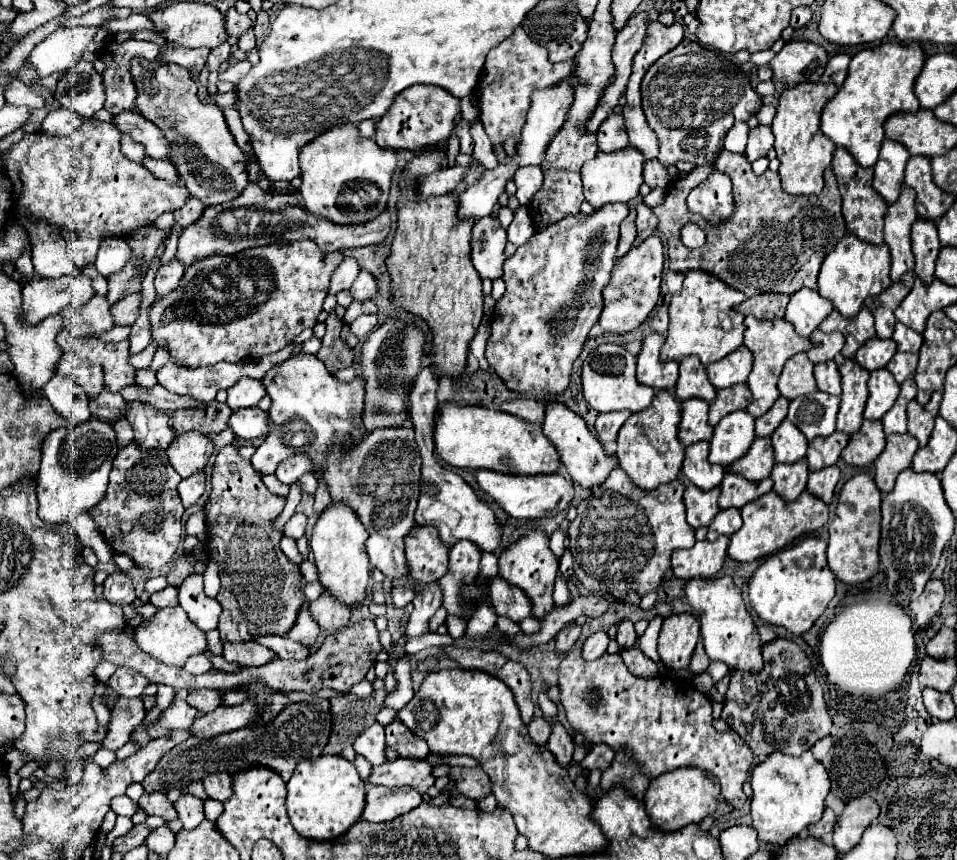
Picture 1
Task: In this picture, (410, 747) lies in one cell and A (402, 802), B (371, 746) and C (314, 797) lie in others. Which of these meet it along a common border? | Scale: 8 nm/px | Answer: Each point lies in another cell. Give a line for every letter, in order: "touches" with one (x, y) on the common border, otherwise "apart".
A: apart
B: touches (385, 736)
C: apart

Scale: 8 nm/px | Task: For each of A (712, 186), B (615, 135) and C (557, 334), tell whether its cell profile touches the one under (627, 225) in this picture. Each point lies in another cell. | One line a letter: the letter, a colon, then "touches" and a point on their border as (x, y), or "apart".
A: apart
B: apart
C: touches (619, 229)

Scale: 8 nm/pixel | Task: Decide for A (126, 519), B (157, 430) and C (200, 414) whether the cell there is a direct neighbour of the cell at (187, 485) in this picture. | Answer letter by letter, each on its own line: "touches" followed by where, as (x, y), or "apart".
A: touches (179, 495)
B: apart
C: apart

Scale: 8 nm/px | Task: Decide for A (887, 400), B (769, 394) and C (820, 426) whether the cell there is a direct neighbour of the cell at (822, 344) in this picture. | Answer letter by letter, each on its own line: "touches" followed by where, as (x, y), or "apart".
A: apart
B: touches (810, 343)
C: apart

